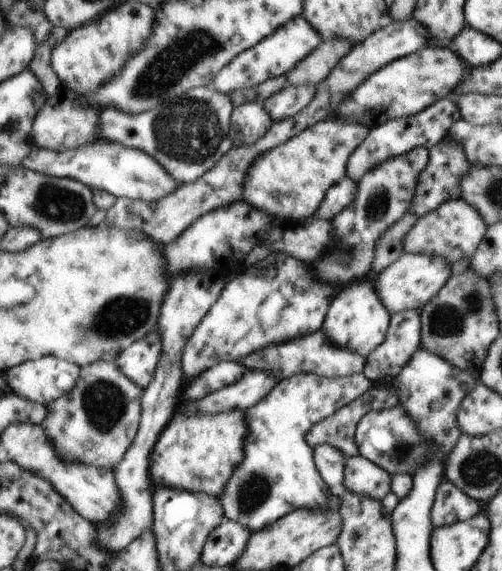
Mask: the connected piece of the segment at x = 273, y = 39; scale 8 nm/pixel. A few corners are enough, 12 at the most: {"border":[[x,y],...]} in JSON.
{"border":[[300,16],[215,74],[224,94],[286,75],[320,41]]}

